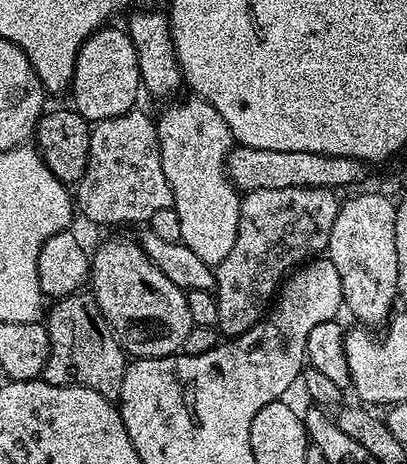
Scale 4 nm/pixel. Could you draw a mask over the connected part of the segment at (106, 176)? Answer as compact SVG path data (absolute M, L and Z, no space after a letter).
M132 110L117 118L105 118L92 127L89 138L89 166L77 185L77 208L91 224L139 224L150 222L157 210L174 205L173 190L165 170L161 170L161 150L156 121L140 110Z

